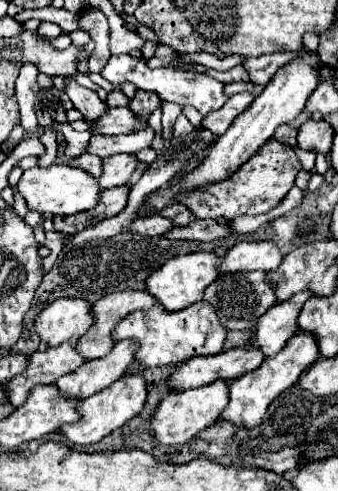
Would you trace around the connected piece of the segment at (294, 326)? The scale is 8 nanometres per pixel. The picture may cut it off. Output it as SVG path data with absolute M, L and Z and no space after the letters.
M298 292L286 302L278 302L262 320L258 320L256 332L250 344L258 346L266 356L278 354L286 342L298 332L298 314L312 292Z

